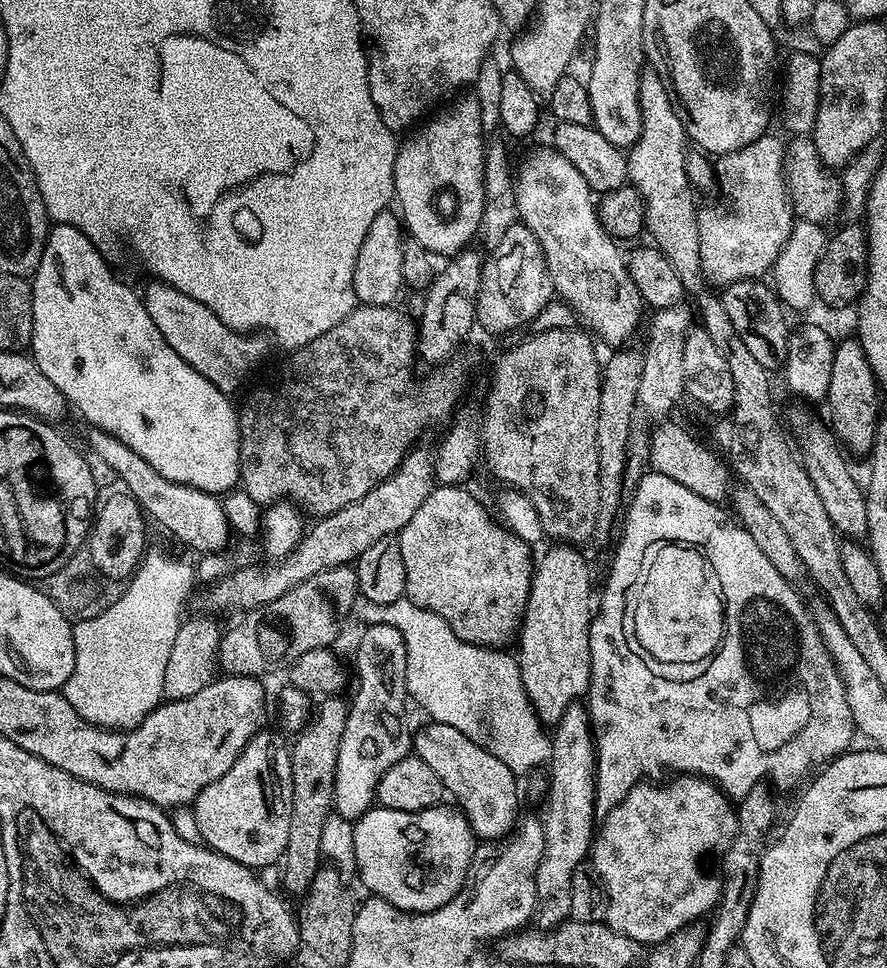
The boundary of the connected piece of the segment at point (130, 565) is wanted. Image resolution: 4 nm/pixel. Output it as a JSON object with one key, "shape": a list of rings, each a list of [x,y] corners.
{"shape":[[[126,490],[112,493],[101,501],[95,511],[92,528],[86,541],[86,552],[89,552],[93,566],[104,576],[112,580],[125,581],[139,567],[147,551],[147,519],[143,508]]]}

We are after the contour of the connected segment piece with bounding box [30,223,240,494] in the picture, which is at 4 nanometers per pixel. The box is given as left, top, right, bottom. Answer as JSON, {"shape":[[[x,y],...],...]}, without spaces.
{"shape":[[[53,223],[49,227],[40,265],[36,267],[30,280],[32,285],[30,355],[32,359],[36,361],[42,374],[46,374],[46,378],[50,378],[50,382],[54,382],[54,386],[58,386],[58,390],[64,395],[65,401],[71,405],[74,412],[92,424],[90,426],[93,429],[109,432],[114,438],[126,442],[126,446],[130,446],[130,450],[134,450],[134,454],[146,458],[146,462],[150,462],[150,466],[154,466],[154,470],[158,470],[158,474],[162,474],[162,478],[170,478],[170,482],[194,486],[203,492],[213,494],[231,492],[240,484],[240,418],[237,405],[235,403],[232,405],[228,401],[231,400],[229,393],[218,390],[218,386],[214,386],[214,382],[202,378],[202,374],[198,374],[198,370],[194,370],[194,366],[190,366],[190,362],[186,362],[186,358],[178,358],[174,346],[170,346],[170,342],[166,342],[166,338],[162,338],[162,330],[158,330],[158,326],[154,326],[150,314],[146,314],[146,306],[141,293],[137,289],[135,292],[130,285],[123,284],[112,273],[111,266],[104,261],[104,256],[100,252],[103,251],[97,245],[92,244],[90,238],[86,238],[86,234],[82,234],[82,230],[78,230],[74,226]]]}

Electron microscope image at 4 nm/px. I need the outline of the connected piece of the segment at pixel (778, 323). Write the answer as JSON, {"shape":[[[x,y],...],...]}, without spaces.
{"shape":[[[760,278],[739,280],[723,289],[722,299],[734,329],[742,338],[743,345],[750,350],[755,361],[760,362],[764,368],[775,370],[788,359],[790,327],[788,328],[788,320],[784,317],[786,314],[784,304],[781,303],[776,292],[769,285],[767,288],[764,283],[765,281]]]}

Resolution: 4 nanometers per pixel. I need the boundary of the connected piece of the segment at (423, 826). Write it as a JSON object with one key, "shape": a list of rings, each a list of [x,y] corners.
{"shape":[[[373,806],[355,821],[353,830],[356,872],[373,896],[380,896],[404,912],[433,912],[450,902],[460,892],[478,843],[468,820],[459,807],[437,806],[407,812]]]}

